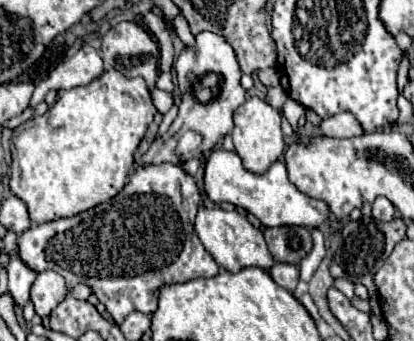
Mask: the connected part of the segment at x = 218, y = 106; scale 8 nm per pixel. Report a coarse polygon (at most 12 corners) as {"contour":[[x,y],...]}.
{"contour":[[198,32],[174,62],[182,104],[134,166],[174,162],[210,152],[246,100],[230,42]]}

